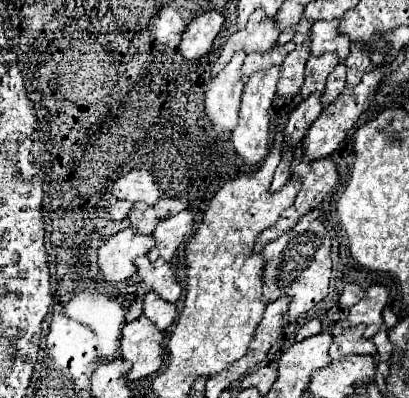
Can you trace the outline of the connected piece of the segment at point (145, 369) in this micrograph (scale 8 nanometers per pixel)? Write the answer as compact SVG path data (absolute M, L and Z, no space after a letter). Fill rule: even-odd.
M144 315L122 329L122 359L132 363L128 381L138 381L156 373L164 365L164 337Z

